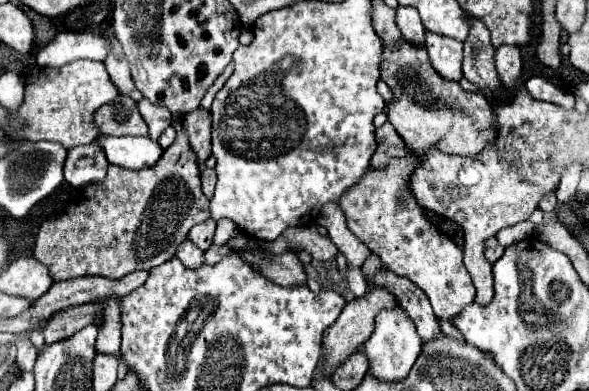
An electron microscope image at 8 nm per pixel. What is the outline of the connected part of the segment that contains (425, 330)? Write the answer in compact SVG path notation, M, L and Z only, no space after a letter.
M382 268L374 276L374 286L378 286L378 284L386 284L386 288L394 288L394 292L398 292L398 304L412 318L412 322L424 342L430 342L442 334L438 316L432 312L428 296L418 286L414 286L408 278L402 278L402 276Z

